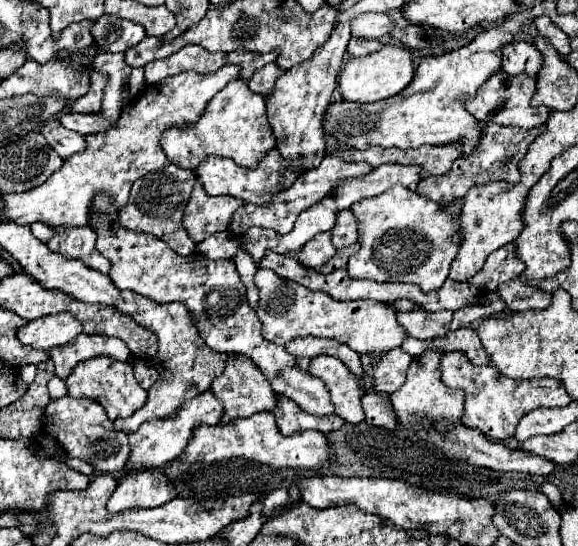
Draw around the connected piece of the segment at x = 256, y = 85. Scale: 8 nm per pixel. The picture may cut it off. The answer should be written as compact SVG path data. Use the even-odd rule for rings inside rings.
M269 63L255 72L253 77L248 81L248 86L253 92L261 92L263 96L267 96L273 91L275 81L282 74L283 71L279 71L275 63ZM263 89L269 90L263 92Z

